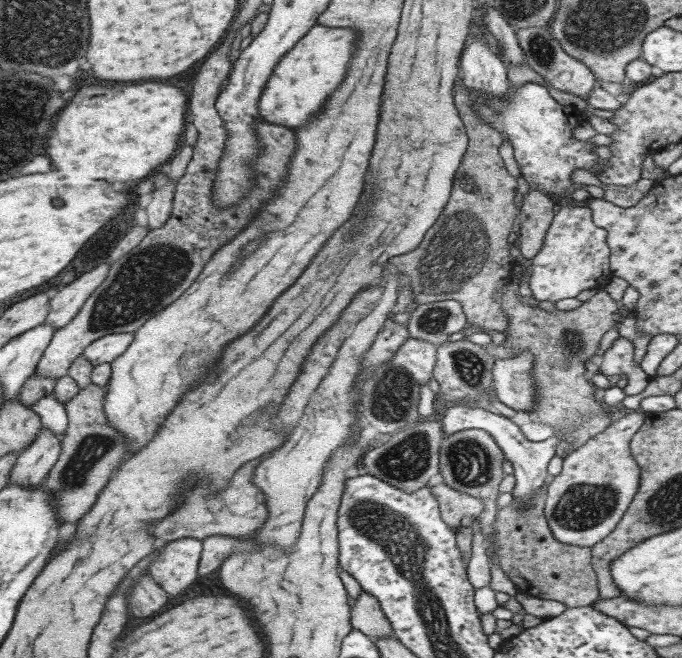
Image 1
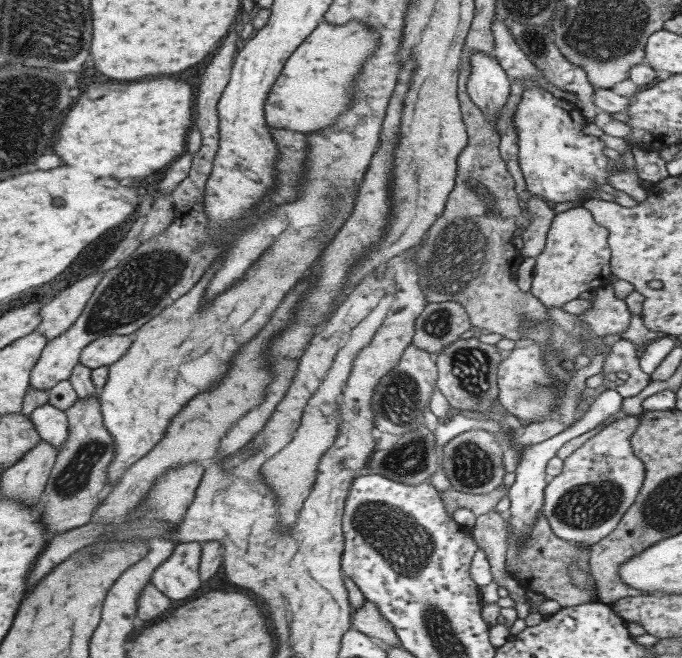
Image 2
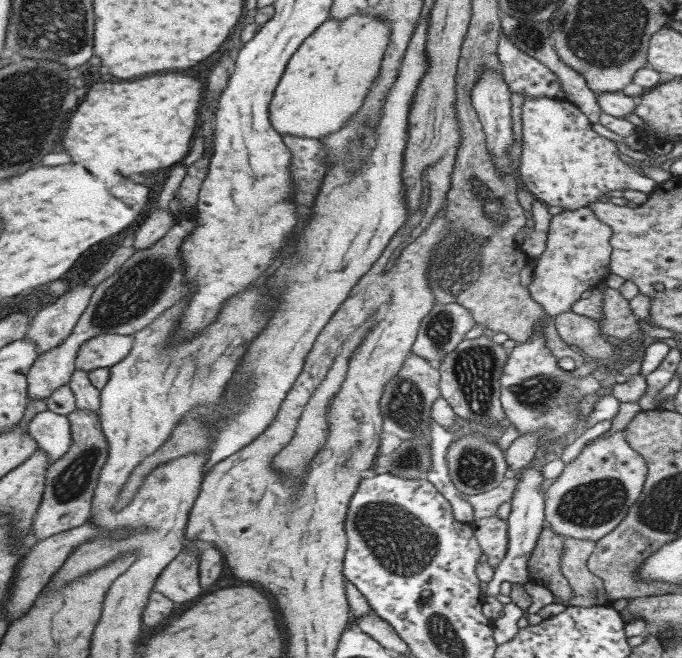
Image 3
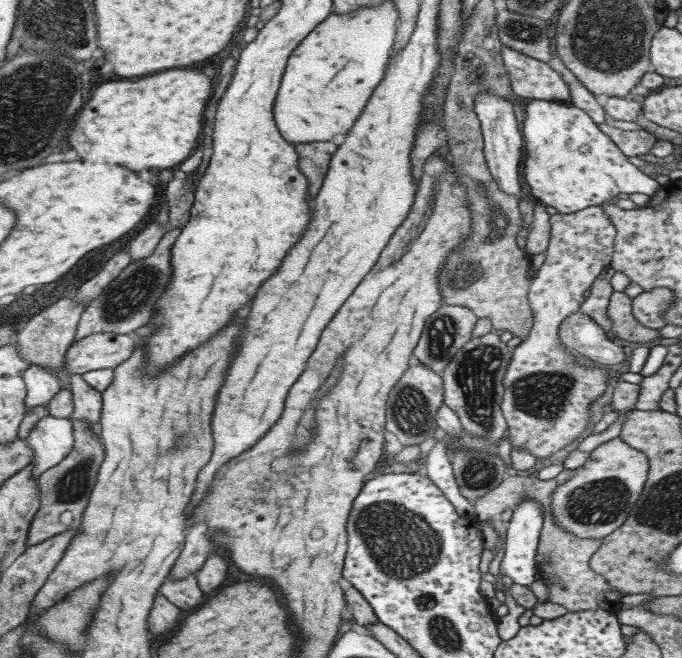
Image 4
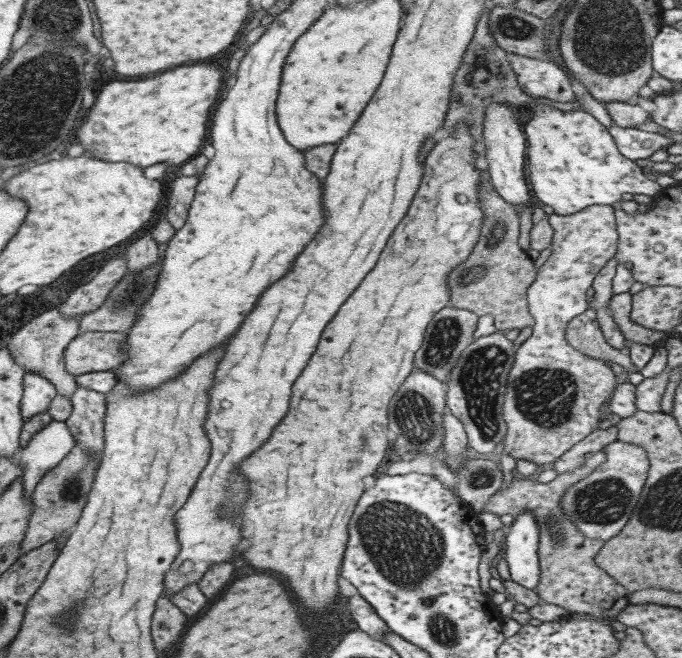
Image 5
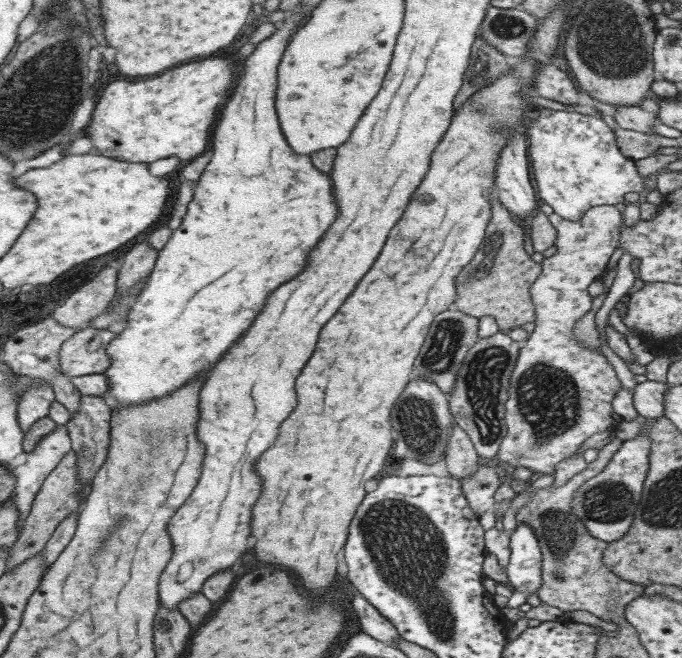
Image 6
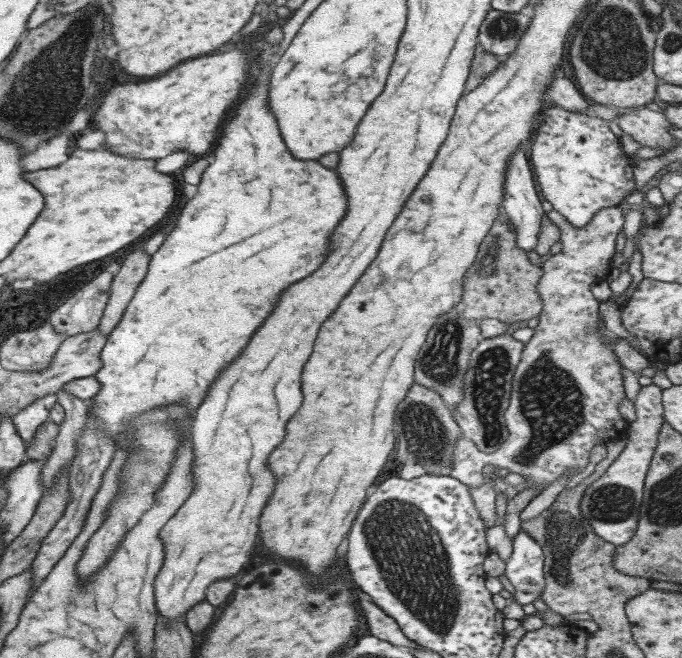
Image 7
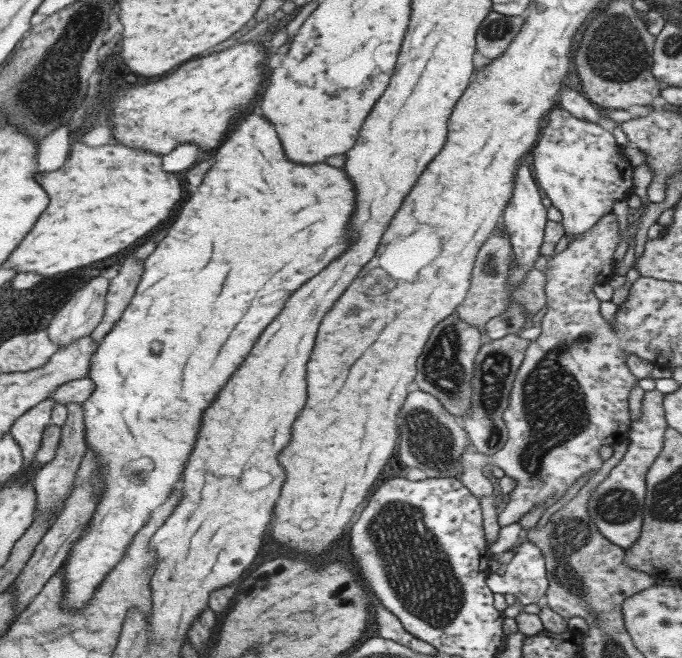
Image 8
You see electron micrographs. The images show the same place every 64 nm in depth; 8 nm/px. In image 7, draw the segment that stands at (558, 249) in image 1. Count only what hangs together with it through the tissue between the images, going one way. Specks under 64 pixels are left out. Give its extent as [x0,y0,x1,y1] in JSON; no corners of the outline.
[449,207,628,490]

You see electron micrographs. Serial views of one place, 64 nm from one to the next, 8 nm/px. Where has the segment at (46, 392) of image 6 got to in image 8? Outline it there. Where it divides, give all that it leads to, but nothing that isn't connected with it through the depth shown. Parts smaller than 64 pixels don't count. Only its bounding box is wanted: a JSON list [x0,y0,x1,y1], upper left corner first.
[8,398,55,477]

